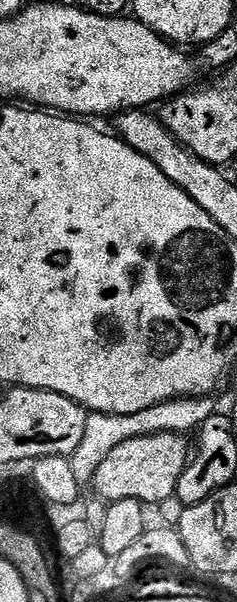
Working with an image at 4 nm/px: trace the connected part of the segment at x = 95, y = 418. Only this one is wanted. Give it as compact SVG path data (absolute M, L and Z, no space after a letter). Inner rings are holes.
M209 397L172 399L130 415L108 415L98 411L87 414L87 429L83 429L83 441L79 441L79 449L75 449L75 453L69 459L71 469L75 469L75 481L83 485L92 484L95 469L99 469L107 453L111 453L111 449L116 449L118 445L123 445L123 441L131 441L135 437L147 437L155 433L185 435L196 432L215 414L213 401Z

